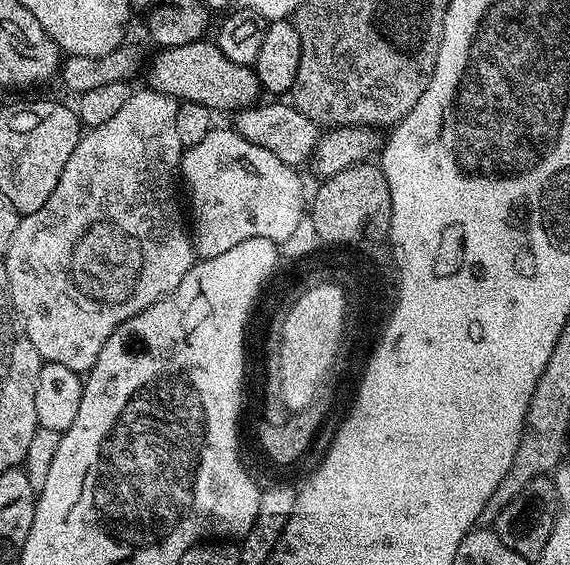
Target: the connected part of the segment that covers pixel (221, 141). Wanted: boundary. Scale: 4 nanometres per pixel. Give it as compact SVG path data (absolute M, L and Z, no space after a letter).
M214 128L209 131L207 136L203 136L203 140L199 140L199 144L188 147L181 155L181 168L179 171L180 181L189 189L189 206L187 202L187 210L193 213L193 222L191 218L191 237L193 239L193 248L196 255L202 259L210 259L212 256L219 256L220 253L228 252L230 248L235 248L235 244L243 244L243 240L251 240L252 238L266 238L272 242L280 244L283 240L287 240L287 236L291 236L291 232L295 232L299 220L307 210L307 190L301 187L301 178L297 175L298 171L292 166L279 160L277 155L272 155L266 148L261 148L259 144L253 144L250 140L237 134L233 128L228 130L220 130Z

